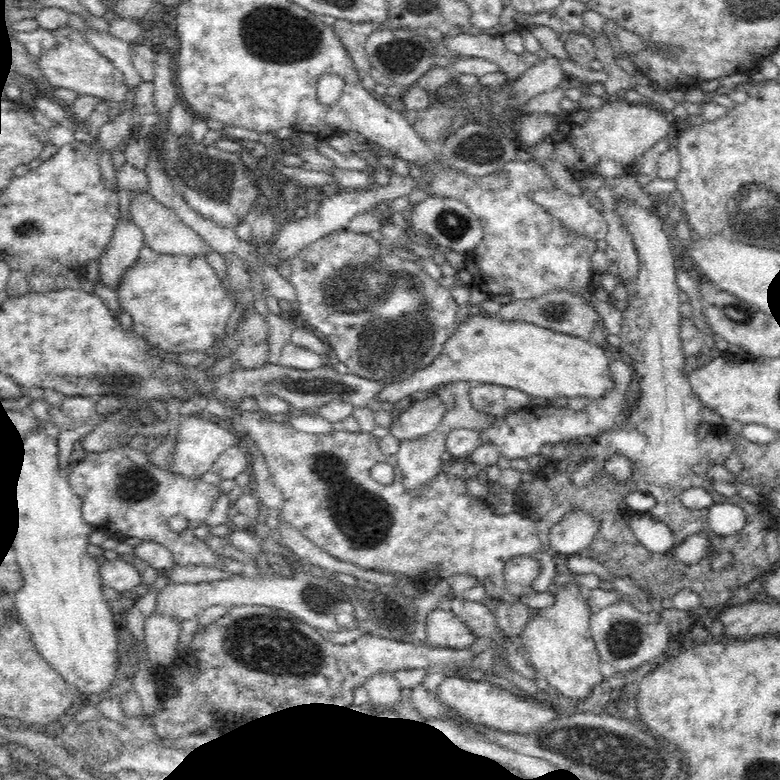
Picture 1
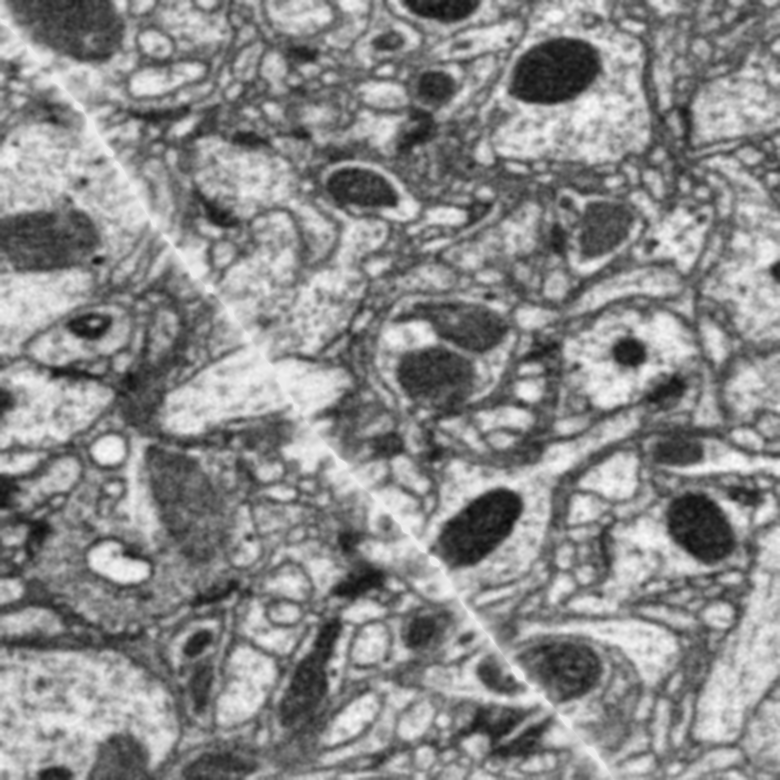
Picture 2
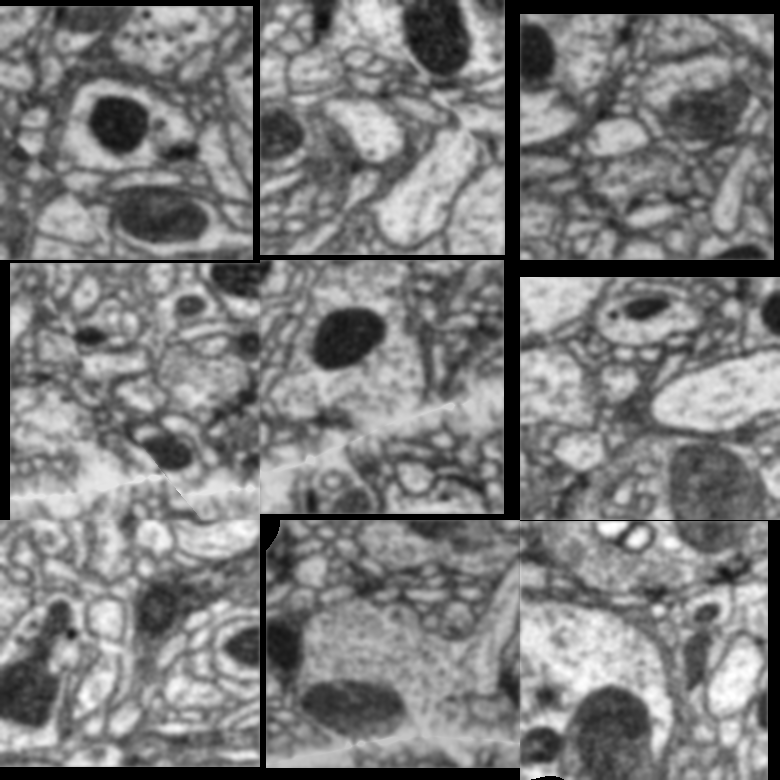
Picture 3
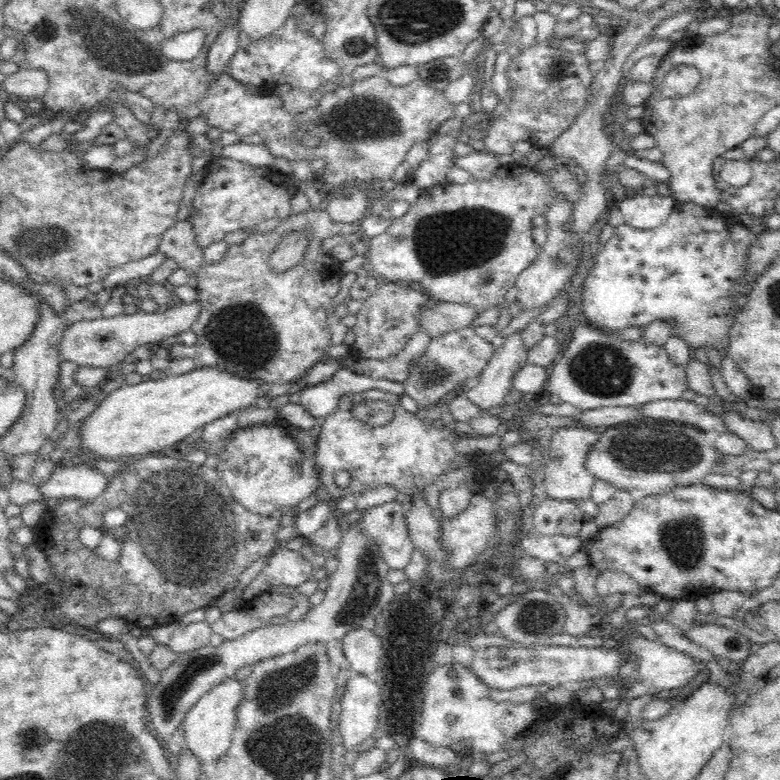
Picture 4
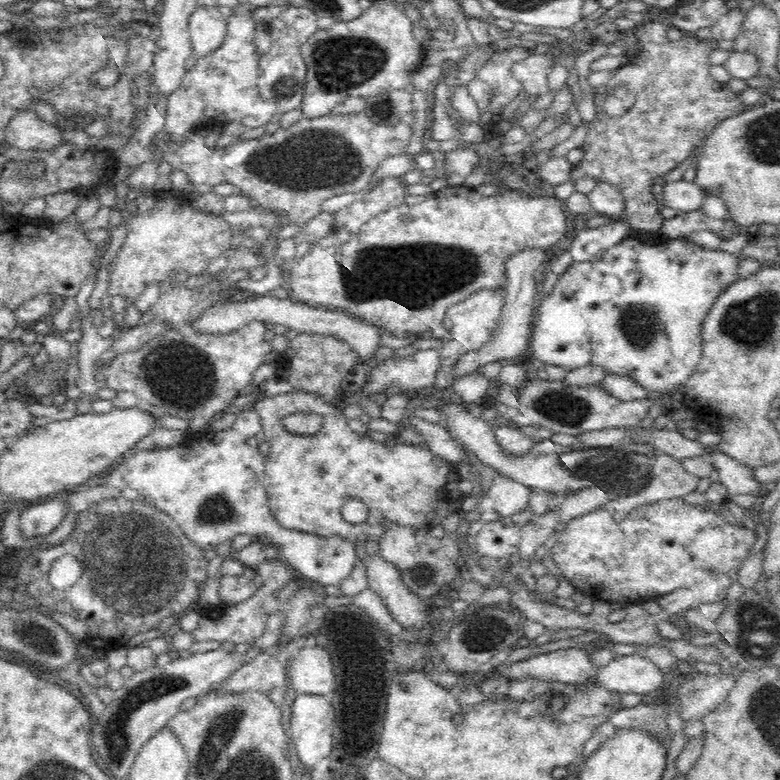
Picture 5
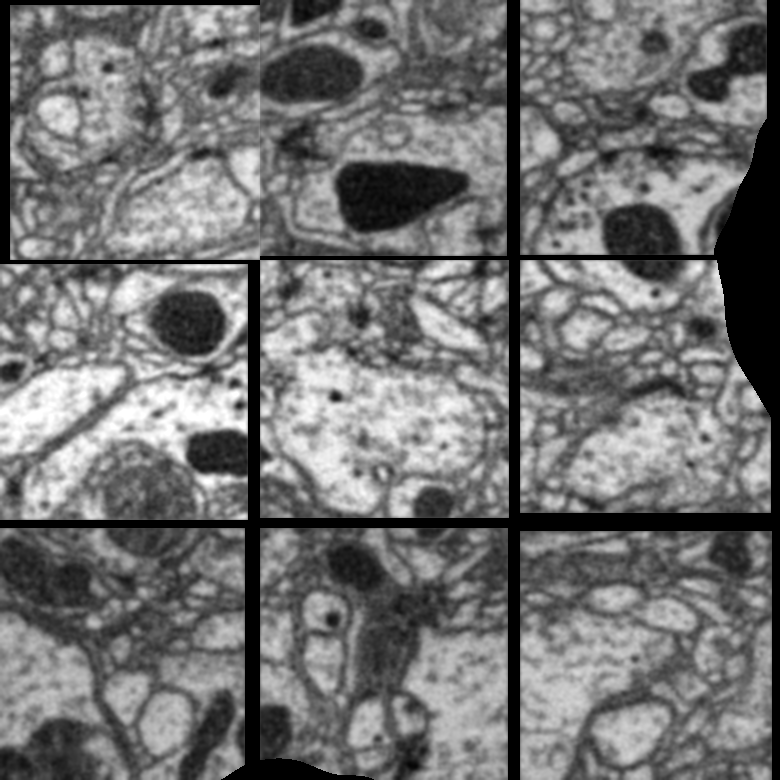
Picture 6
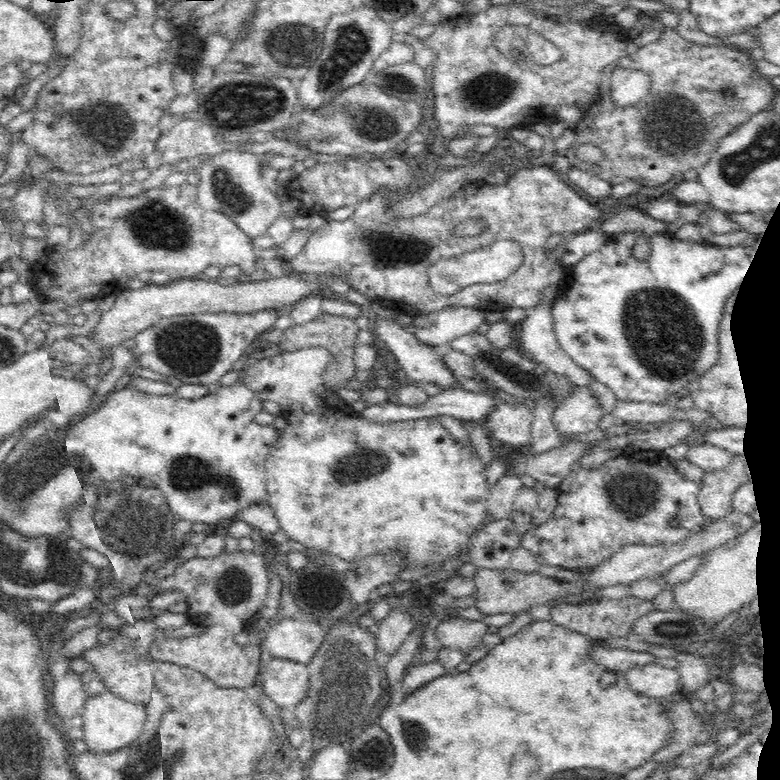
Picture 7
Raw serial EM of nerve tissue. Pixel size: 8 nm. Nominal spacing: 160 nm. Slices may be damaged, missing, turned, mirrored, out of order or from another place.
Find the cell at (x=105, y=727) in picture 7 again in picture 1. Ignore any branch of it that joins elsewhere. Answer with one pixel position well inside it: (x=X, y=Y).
(x=558, y=643)

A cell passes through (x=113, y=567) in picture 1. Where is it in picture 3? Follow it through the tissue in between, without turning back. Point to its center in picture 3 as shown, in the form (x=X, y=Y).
(x=469, y=117)

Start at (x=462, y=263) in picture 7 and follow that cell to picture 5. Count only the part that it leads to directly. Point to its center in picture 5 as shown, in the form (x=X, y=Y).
(x=470, y=322)

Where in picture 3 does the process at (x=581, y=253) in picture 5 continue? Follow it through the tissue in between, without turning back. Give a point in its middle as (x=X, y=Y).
(x=415, y=478)

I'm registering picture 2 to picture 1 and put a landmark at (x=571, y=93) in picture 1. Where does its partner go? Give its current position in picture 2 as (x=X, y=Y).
(x=263, y=123)

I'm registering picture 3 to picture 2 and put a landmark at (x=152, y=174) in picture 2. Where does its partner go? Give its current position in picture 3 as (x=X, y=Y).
(x=463, y=639)

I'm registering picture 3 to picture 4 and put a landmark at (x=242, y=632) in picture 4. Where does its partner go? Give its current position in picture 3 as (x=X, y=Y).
(x=756, y=605)

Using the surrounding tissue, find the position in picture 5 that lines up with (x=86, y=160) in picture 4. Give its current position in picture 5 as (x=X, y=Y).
(x=19, y=194)

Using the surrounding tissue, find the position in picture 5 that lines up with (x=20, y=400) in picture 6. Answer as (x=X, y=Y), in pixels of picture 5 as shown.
(x=5, y=456)

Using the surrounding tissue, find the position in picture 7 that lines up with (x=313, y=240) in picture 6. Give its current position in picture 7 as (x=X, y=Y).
(x=327, y=285)

